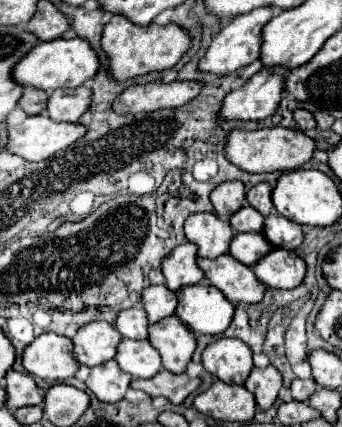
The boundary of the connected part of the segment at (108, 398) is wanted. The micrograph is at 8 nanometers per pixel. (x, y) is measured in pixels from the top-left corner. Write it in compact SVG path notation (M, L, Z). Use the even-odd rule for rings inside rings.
M108 360L90 368L86 386L100 402L118 402L128 390L130 380L132 376L122 372L114 360Z

